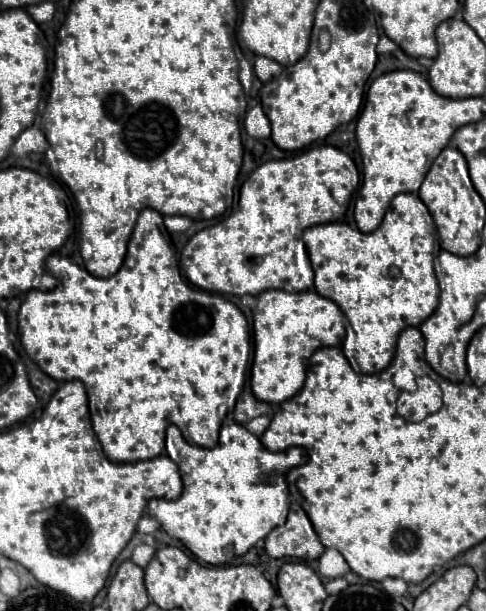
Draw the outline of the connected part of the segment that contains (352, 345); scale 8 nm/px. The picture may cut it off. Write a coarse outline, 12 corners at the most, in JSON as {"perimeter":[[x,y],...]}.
{"perimeter":[[418,193],[380,227],[314,225],[316,291],[342,351],[384,371],[438,307],[436,231]]}

